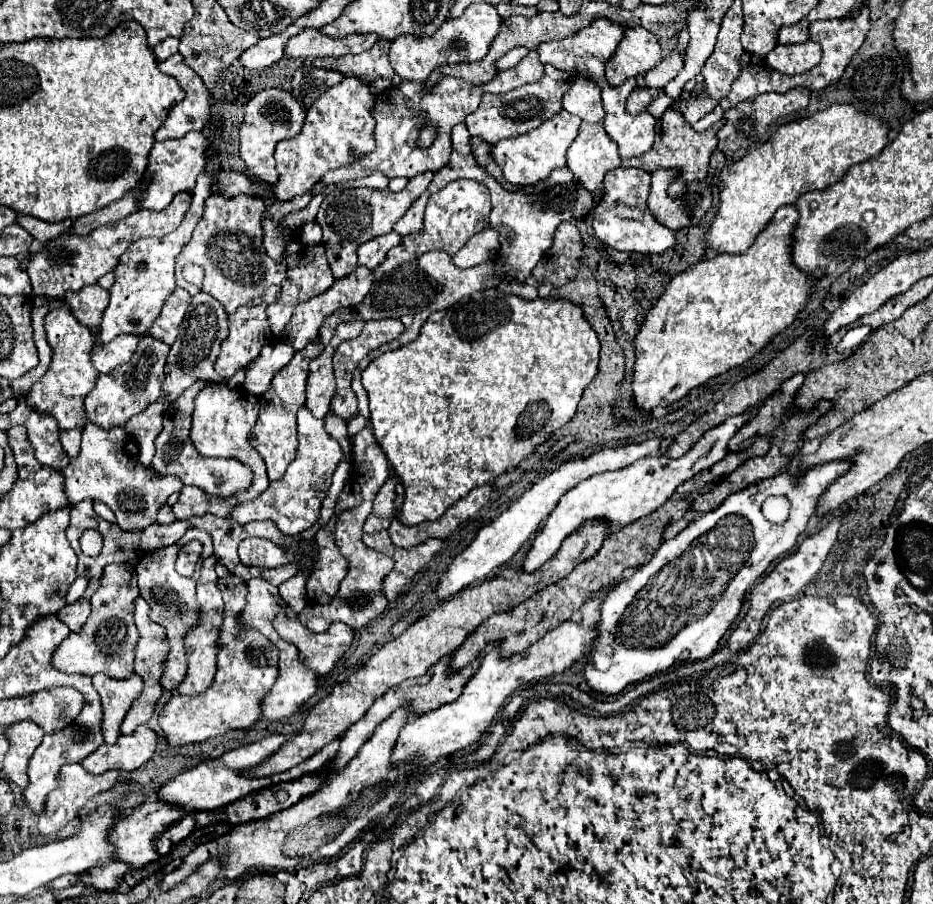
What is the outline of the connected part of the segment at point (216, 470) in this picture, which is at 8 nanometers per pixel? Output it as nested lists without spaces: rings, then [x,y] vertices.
[[[195,382],[195,386],[189,386],[163,414],[163,430],[161,434],[155,438],[155,456],[151,462],[151,468],[155,470],[155,474],[159,476],[167,476],[173,474],[177,476],[181,482],[191,484],[201,488],[203,492],[207,492],[209,496],[231,496],[247,490],[251,486],[251,470],[247,466],[243,466],[239,460],[223,460],[223,464],[215,464],[217,460],[213,458],[203,458],[201,454],[197,454],[191,438],[189,438],[189,428],[191,428],[191,414],[193,414],[193,400],[195,396],[207,386],[207,382]]]

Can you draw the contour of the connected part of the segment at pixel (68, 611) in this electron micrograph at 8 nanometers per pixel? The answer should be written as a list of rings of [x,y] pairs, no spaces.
[[[91,580],[89,586],[87,586],[87,590],[85,590],[85,594],[83,594],[77,602],[65,606],[65,608],[57,614],[59,620],[61,620],[63,624],[67,624],[71,632],[79,632],[79,630],[83,628],[85,620],[89,618],[89,612],[91,612],[91,608],[89,608],[89,598],[91,598],[91,594],[93,594],[95,590],[97,590],[97,580]]]

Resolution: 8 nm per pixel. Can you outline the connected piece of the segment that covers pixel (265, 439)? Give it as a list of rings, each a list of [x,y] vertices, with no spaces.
[[[315,336],[303,350],[297,350],[291,362],[279,370],[271,382],[271,388],[259,398],[261,412],[259,418],[249,434],[251,446],[257,450],[257,454],[265,460],[267,476],[269,480],[277,480],[285,474],[285,468],[295,460],[297,452],[297,410],[305,404],[305,382],[309,374],[309,362],[323,350],[323,344],[319,342],[319,336]]]

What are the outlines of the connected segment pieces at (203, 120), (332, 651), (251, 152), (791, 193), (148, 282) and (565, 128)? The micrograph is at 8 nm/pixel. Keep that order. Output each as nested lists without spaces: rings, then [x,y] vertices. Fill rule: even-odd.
[[[173,54],[159,64],[159,70],[177,78],[179,86],[185,90],[185,100],[171,108],[171,114],[157,130],[157,140],[179,138],[191,130],[203,130],[211,118],[211,94],[197,72],[193,72],[181,54]]]
[[[283,608],[283,610],[277,614],[277,618],[275,618],[275,622],[273,622],[273,628],[277,630],[277,634],[279,634],[283,640],[295,644],[295,646],[299,648],[299,658],[301,658],[301,662],[303,662],[305,666],[313,668],[313,670],[315,670],[317,674],[321,674],[321,676],[327,674],[327,672],[331,672],[331,670],[335,668],[337,660],[351,648],[351,642],[353,642],[353,636],[355,636],[353,628],[347,626],[347,624],[333,624],[329,630],[319,632],[319,634],[317,634],[317,632],[311,632],[307,626],[303,626],[303,624],[299,622],[299,614],[293,612],[291,608]]]
[[[267,88],[257,92],[247,104],[245,104],[245,116],[239,128],[239,136],[241,136],[241,158],[247,166],[247,170],[259,178],[265,180],[269,184],[277,182],[279,174],[275,168],[275,144],[283,138],[295,138],[295,134],[301,132],[305,120],[305,106],[299,102],[299,98],[295,98],[289,90],[281,90],[281,88]]]
[[[831,104],[807,118],[781,124],[771,134],[773,138],[721,170],[717,184],[721,208],[707,234],[709,248],[719,254],[745,252],[771,222],[777,208],[795,204],[805,192],[835,184],[853,164],[879,156],[889,142],[887,134],[889,124],[883,118],[863,114],[847,104]]]
[[[217,154],[209,156],[207,162],[207,172],[203,176],[197,178],[197,186],[193,188],[193,202],[191,208],[187,210],[181,226],[167,234],[165,238],[141,238],[137,242],[133,242],[131,248],[127,248],[127,252],[121,256],[117,268],[115,268],[115,284],[109,288],[109,306],[103,314],[101,320],[101,342],[107,344],[113,338],[117,338],[119,334],[137,334],[143,336],[143,332],[151,326],[151,322],[155,320],[155,316],[159,316],[159,310],[163,308],[165,298],[175,290],[175,274],[173,274],[173,266],[175,266],[175,256],[181,252],[181,248],[191,240],[191,234],[203,214],[205,208],[205,200],[211,196],[211,184],[215,182],[213,172],[221,166]],[[145,264],[145,270],[141,270],[139,266]]]
[[[561,110],[559,114],[555,114],[555,118],[549,118],[547,122],[543,122],[537,130],[533,130],[529,134],[491,144],[489,154],[503,170],[503,176],[509,184],[529,186],[529,184],[545,180],[551,174],[551,170],[565,166],[565,162],[567,162],[565,152],[571,146],[571,142],[575,140],[575,136],[579,132],[579,124],[581,124],[579,116],[573,116],[567,110]]]

